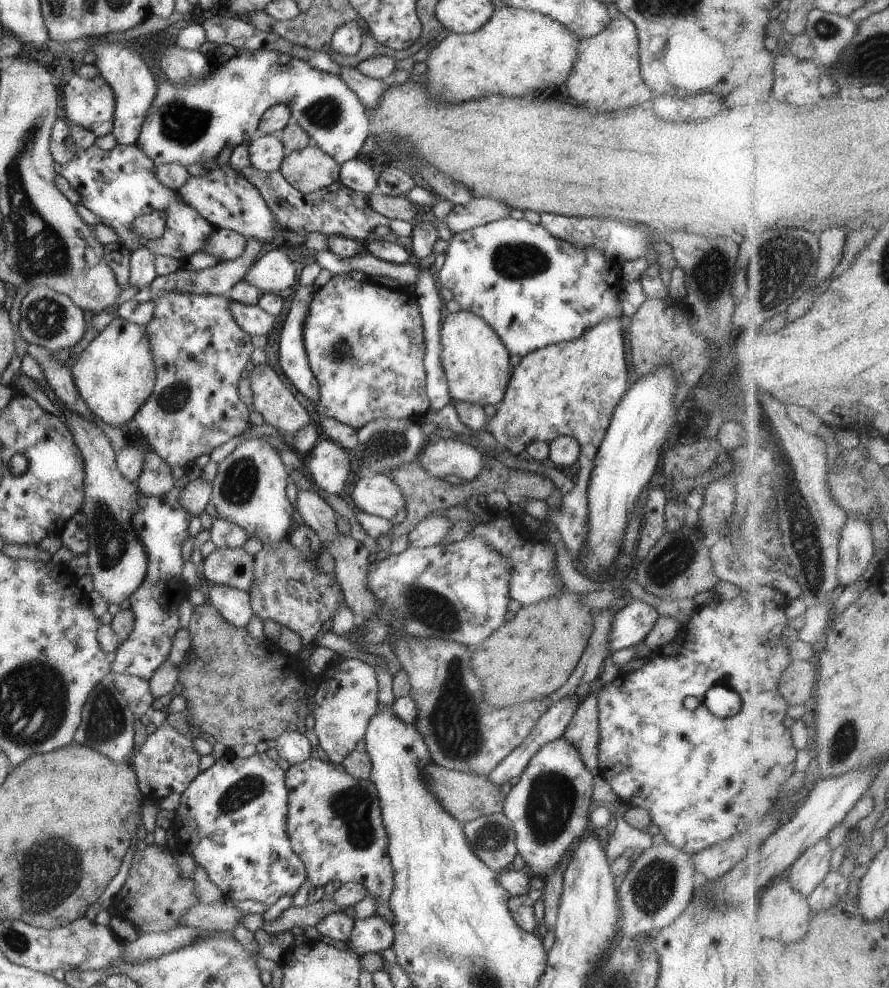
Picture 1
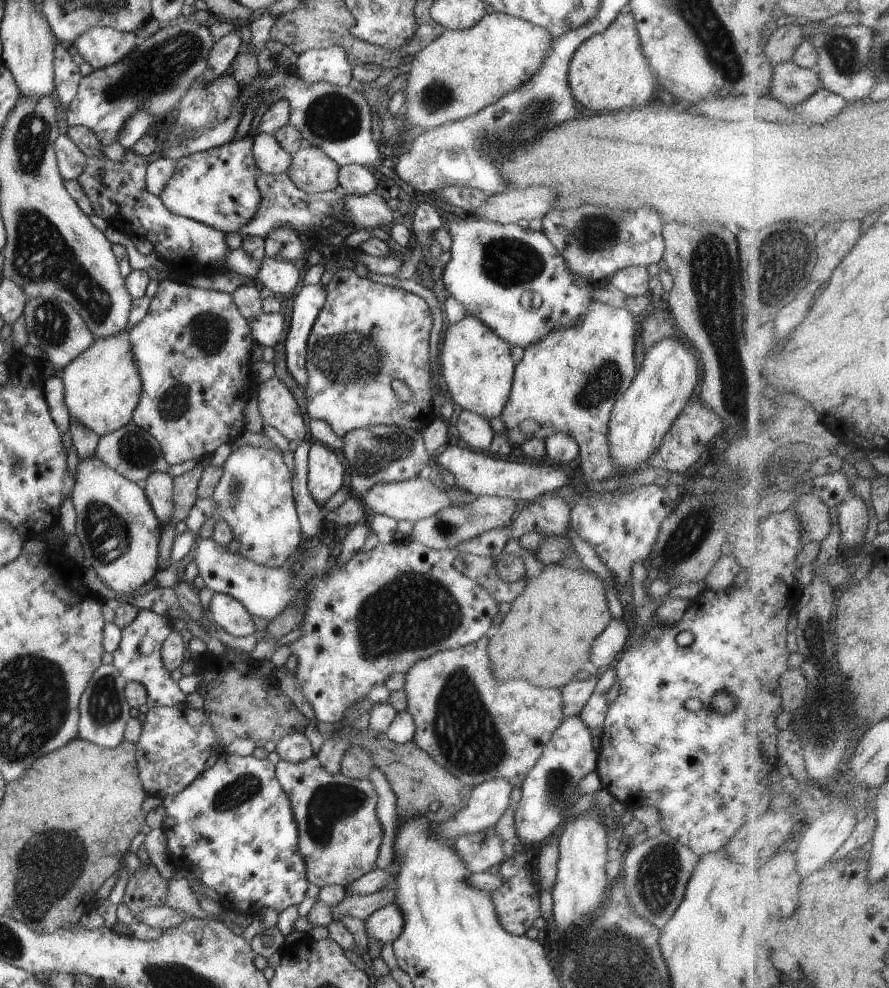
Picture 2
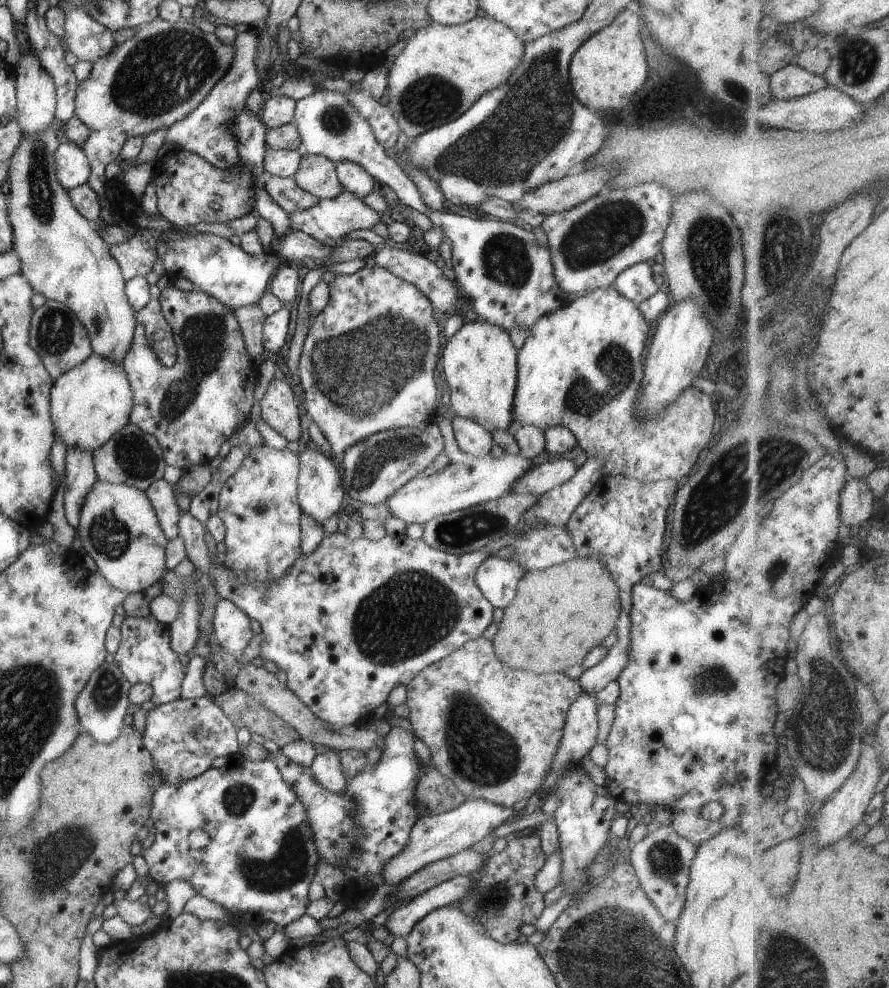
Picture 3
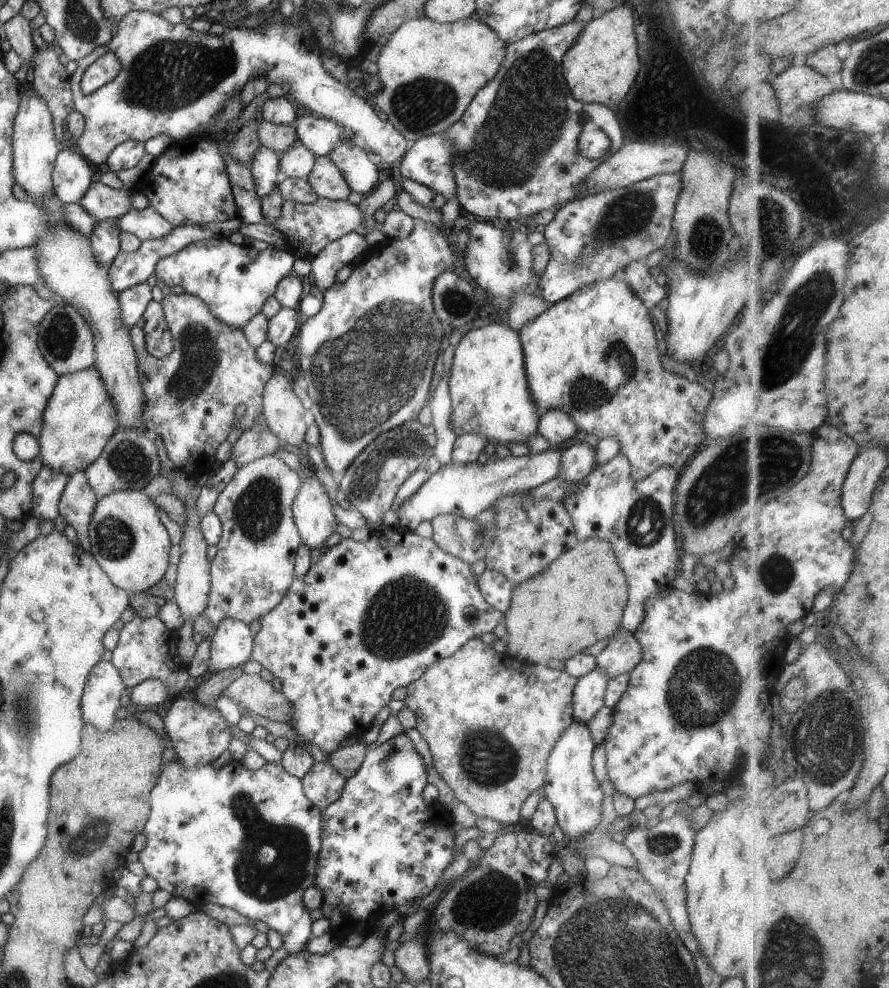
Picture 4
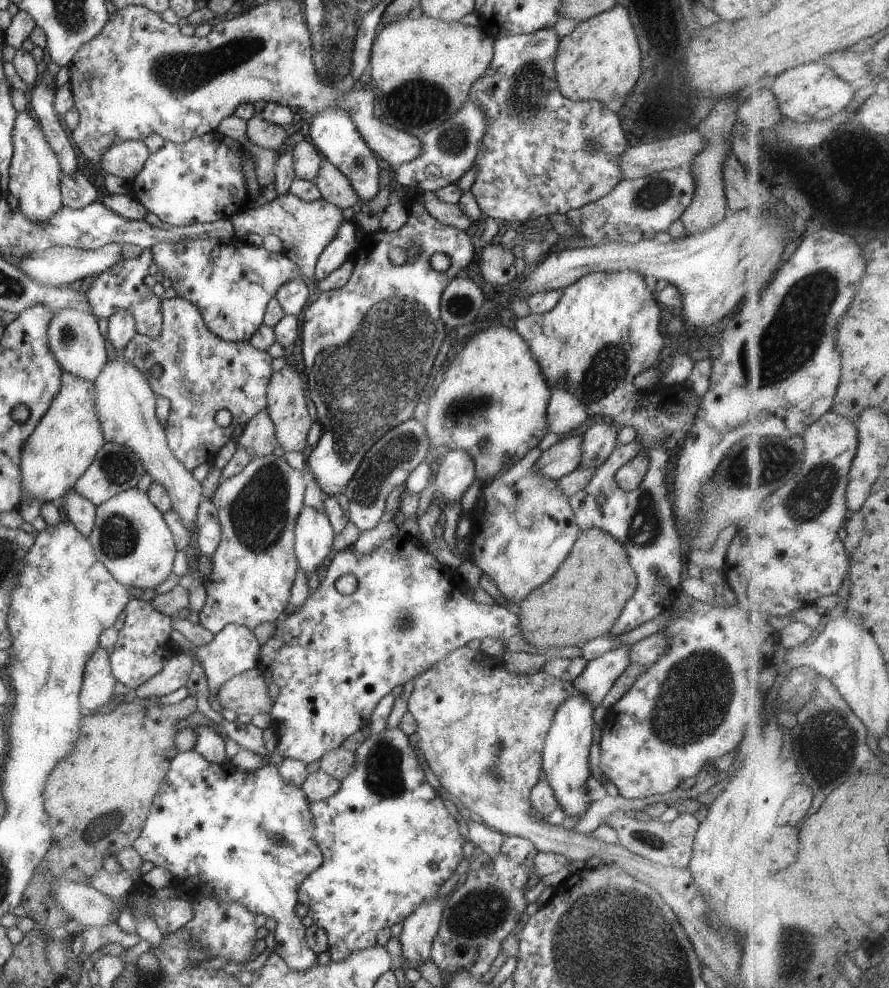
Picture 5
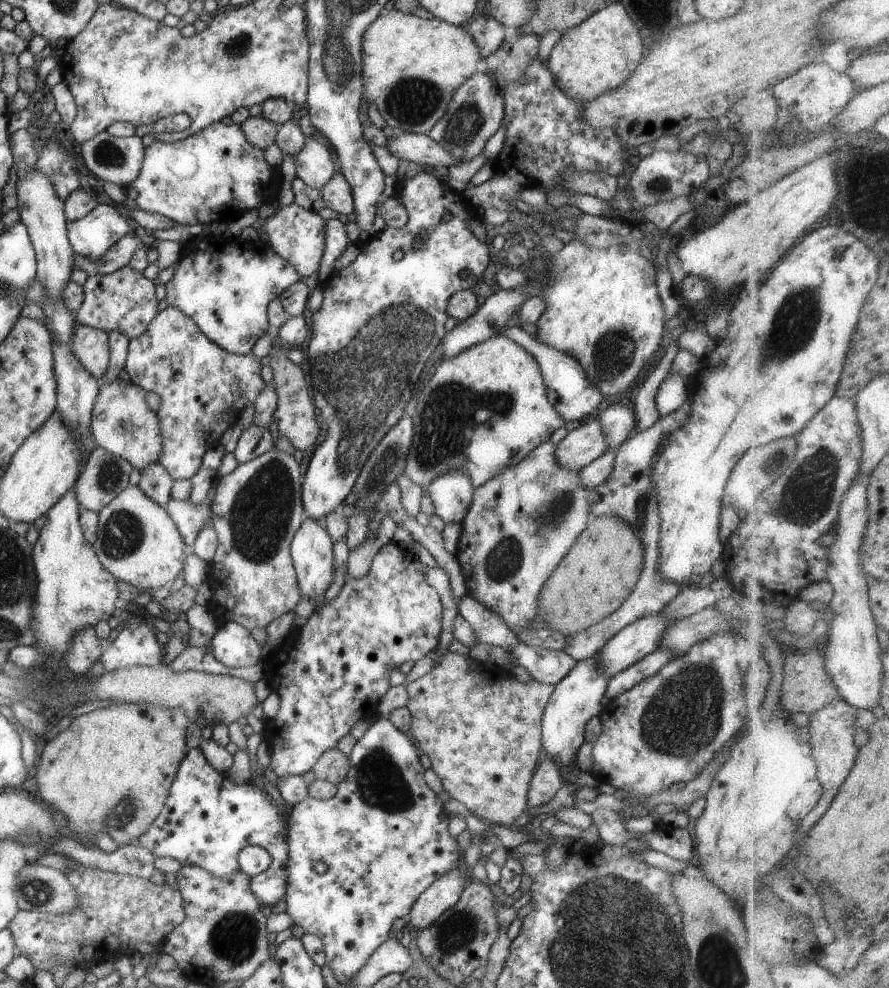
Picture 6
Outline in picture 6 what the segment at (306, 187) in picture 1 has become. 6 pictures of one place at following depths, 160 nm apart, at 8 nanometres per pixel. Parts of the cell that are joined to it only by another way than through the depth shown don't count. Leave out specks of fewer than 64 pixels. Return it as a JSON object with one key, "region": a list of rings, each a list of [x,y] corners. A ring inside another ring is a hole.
{"region":[[[339,170],[335,171],[325,184],[322,184],[320,193],[324,206],[327,208],[346,215],[349,215],[354,210],[349,183]]]}

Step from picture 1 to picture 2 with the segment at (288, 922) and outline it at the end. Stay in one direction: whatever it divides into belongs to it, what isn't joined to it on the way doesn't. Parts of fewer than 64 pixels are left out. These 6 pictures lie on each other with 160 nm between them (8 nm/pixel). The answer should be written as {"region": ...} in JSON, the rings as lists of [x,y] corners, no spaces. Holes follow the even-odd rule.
{"region":[[[392,883],[389,890],[363,895],[352,896],[345,895],[342,900],[330,907],[333,919],[341,917],[351,917],[354,919],[365,920],[374,910],[387,904],[391,904],[394,899],[395,883]]]}

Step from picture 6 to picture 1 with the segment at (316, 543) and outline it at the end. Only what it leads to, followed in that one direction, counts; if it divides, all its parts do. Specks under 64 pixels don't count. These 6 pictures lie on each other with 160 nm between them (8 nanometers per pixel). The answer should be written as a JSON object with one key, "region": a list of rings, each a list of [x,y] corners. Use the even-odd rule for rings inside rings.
{"region":[[[325,438],[316,442],[303,462],[309,480],[321,491],[334,495],[343,490],[352,463],[349,451]]]}

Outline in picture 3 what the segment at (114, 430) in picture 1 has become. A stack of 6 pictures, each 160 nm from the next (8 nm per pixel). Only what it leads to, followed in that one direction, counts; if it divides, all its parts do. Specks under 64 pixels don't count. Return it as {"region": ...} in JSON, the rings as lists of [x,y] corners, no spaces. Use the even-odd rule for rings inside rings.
{"region":[[[129,422],[92,452],[92,463],[100,481],[126,484],[143,492],[151,483],[162,478],[166,466],[157,439]]]}

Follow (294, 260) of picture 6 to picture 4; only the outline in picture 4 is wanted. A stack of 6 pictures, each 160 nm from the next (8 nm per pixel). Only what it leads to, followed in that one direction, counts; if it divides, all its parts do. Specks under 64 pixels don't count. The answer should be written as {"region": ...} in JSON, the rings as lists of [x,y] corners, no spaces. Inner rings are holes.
{"region":[[[317,197],[312,203],[284,201],[279,218],[273,226],[284,236],[284,248],[295,258],[311,259],[326,244],[350,233],[362,223],[363,213],[357,205],[345,200],[331,200]]]}

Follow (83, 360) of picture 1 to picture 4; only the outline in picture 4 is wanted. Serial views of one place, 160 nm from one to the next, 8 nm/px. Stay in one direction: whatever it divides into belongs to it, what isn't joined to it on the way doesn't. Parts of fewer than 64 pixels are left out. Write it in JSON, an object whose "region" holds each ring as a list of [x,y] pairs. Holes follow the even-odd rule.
{"region":[[[95,367],[59,375],[42,414],[42,427],[39,434],[35,436],[38,443],[38,457],[42,466],[47,465],[55,472],[69,476],[79,469],[85,470],[86,466],[99,456],[101,449],[117,428],[118,418],[114,402]]]}

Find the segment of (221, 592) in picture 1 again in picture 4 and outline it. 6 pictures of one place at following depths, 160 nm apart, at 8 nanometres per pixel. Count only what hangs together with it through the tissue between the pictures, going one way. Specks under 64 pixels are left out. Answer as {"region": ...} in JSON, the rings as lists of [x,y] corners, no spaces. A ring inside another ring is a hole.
{"region":[[[231,617],[222,618],[210,638],[209,666],[200,679],[247,662],[252,651],[252,638],[246,622]]]}

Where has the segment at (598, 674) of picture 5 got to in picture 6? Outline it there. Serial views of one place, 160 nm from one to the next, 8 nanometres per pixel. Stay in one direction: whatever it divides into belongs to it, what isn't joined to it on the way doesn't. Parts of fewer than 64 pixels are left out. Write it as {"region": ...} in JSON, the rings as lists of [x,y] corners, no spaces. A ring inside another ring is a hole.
{"region":[[[659,613],[638,618],[624,626],[594,653],[594,663],[608,679],[641,660],[658,646],[658,638],[671,622]]]}

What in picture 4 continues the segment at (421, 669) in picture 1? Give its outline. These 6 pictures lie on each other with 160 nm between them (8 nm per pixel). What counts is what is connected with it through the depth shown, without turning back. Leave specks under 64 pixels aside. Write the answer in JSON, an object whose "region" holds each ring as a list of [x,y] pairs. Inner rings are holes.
{"region":[[[477,637],[469,639],[463,646],[460,646],[455,652],[452,652],[447,658],[435,661],[431,664],[419,678],[411,681],[406,686],[406,696],[404,705],[413,711],[416,716],[414,728],[421,734],[427,743],[432,758],[432,766],[441,778],[447,783],[447,786],[454,792],[455,798],[467,806],[468,810],[477,817],[487,817],[497,820],[514,828],[517,821],[521,821],[519,817],[519,808],[521,803],[543,784],[545,776],[546,758],[551,752],[553,745],[562,735],[562,732],[573,722],[572,720],[572,692],[577,679],[565,671],[558,671],[550,667],[541,665],[532,665],[529,663],[521,663],[512,659],[505,652],[497,652],[490,644],[483,643]]]}

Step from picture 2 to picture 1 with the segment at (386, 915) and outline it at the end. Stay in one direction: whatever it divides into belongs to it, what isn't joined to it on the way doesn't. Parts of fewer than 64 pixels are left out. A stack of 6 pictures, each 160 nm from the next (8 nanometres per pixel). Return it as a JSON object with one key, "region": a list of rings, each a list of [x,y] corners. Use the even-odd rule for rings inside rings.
{"region":[[[377,914],[357,918],[353,922],[351,936],[345,943],[359,958],[366,953],[377,953],[392,946],[394,940],[392,922],[383,920]]]}

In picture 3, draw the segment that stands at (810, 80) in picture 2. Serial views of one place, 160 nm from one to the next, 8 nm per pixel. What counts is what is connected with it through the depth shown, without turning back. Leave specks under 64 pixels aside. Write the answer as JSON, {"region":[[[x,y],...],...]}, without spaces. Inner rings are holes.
{"region":[[[797,62],[770,76],[771,90],[779,100],[789,100],[816,93],[829,86],[825,77],[813,74]]]}

